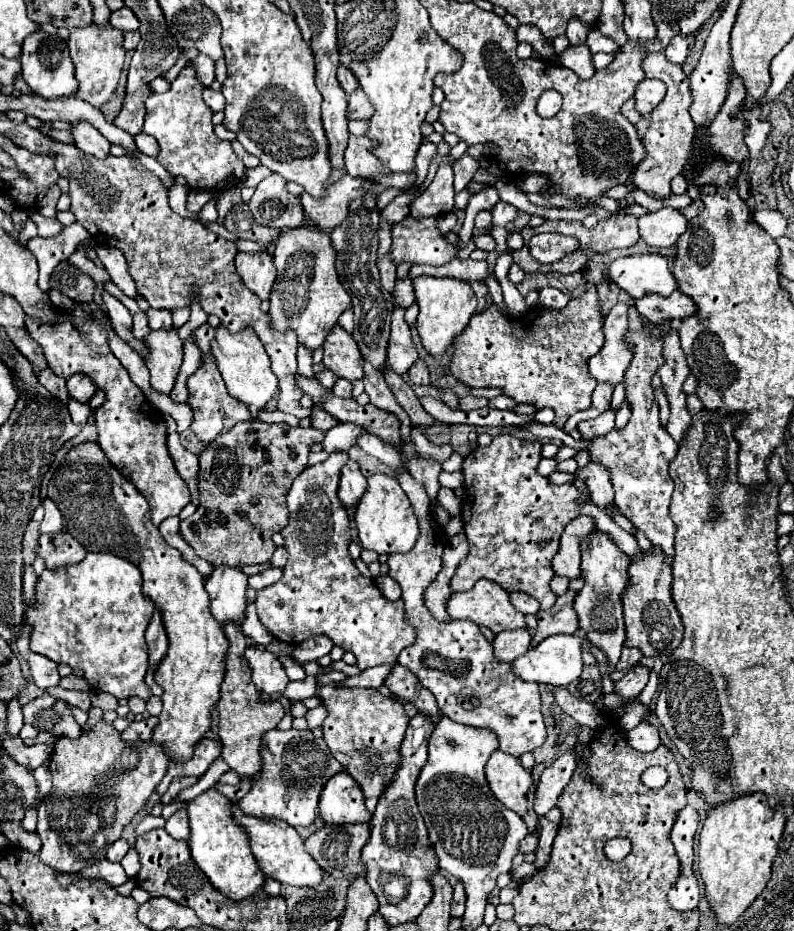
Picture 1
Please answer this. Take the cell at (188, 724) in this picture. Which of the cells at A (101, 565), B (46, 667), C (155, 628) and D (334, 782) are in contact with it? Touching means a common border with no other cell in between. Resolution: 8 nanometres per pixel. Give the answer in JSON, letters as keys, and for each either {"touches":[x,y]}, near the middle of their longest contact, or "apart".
{"A":{"touches":[135,566]},"B":"apart","C":{"touches":[165,634]},"D":"apart"}

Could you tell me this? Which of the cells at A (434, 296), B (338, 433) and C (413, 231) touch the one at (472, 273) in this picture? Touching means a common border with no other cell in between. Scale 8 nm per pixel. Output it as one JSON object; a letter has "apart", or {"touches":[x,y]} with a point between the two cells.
{"A":{"touches":[440,277]},"B":"apart","C":{"touches":[434,265]}}

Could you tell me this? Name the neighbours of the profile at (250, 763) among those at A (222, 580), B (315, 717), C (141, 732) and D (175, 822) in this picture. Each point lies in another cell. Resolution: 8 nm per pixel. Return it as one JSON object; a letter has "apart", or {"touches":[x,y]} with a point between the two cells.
{"A":{"touches":[232,625]},"B":"apart","C":"apart","D":"apart"}

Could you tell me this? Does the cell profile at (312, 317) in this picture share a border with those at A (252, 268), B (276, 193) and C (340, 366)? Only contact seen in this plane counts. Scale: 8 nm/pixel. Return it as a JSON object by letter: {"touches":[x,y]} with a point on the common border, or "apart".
{"A":{"touches":[276,273]},"B":{"touches":[295,227]},"C":{"touches":[328,334]}}

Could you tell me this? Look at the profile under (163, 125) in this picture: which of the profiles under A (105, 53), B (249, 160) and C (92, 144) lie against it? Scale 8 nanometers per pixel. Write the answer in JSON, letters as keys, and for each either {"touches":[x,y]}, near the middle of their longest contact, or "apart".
{"A":"apart","B":{"touches":[237,155]},"C":"apart"}

